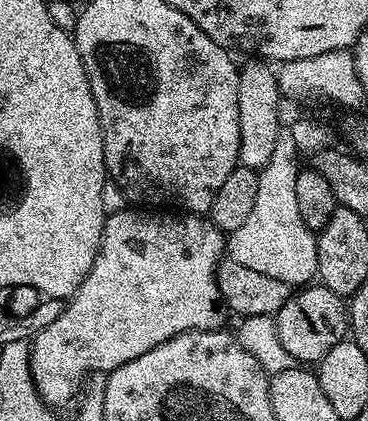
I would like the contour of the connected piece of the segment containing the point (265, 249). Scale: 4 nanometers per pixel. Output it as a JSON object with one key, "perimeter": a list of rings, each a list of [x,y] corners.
{"perimeter":[[[300,117],[293,123],[292,141],[288,135],[281,136],[274,147],[274,155],[270,155],[270,163],[258,171],[258,196],[254,211],[250,211],[238,231],[227,234],[226,253],[231,260],[242,263],[242,267],[265,273],[270,279],[282,279],[289,283],[308,283],[317,276],[317,234],[306,227],[306,223],[302,223],[298,195],[294,188],[298,172],[296,149],[300,153],[315,155],[332,144],[331,127],[312,117]]]}

